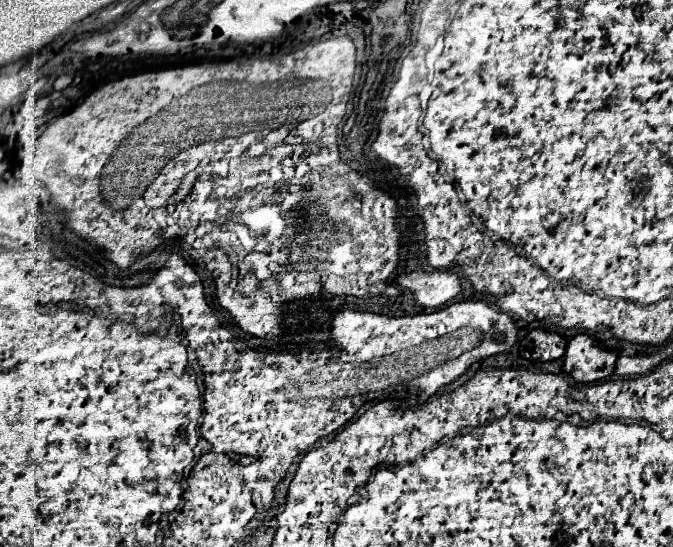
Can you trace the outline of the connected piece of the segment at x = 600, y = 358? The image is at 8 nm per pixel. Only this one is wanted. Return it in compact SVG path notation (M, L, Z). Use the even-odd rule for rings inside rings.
M576 334L568 340L564 352L564 372L568 372L576 382L596 382L604 380L614 372L616 352L600 348L588 334Z

